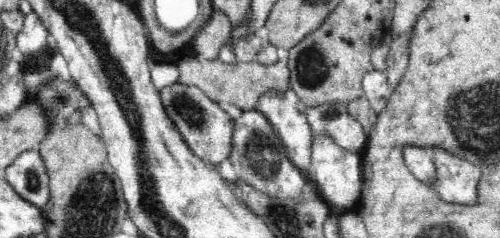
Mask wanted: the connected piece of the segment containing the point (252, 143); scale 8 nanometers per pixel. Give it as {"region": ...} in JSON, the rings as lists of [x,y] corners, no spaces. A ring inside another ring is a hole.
{"region":[[[254,109],[244,111],[239,118],[233,118],[233,123],[235,128],[233,128],[232,150],[228,160],[236,173],[237,180],[245,181],[273,198],[299,199],[308,194],[303,172],[289,161],[282,140],[263,113]]]}

